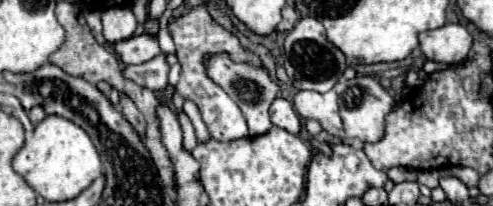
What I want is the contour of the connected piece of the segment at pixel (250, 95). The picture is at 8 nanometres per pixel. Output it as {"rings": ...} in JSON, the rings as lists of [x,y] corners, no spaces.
{"rings":[[[218,52],[216,56],[206,56],[204,64],[206,64],[208,78],[212,82],[216,82],[220,88],[224,88],[224,92],[228,92],[230,98],[240,106],[240,110],[248,122],[250,136],[266,134],[272,128],[268,108],[274,102],[274,98],[280,96],[280,86],[270,78],[266,66],[264,64],[252,66],[252,64],[244,64],[244,62],[234,62],[226,52]]]}

